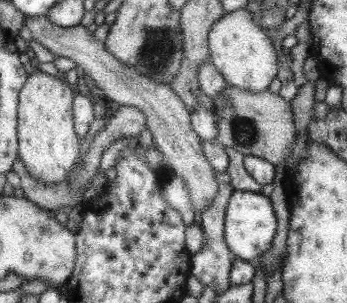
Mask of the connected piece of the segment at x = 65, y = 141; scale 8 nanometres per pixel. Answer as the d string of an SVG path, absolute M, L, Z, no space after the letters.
M36 70L32 73L21 94L19 137L21 138L21 159L30 175L39 181L62 183L72 169L80 162L80 140L75 114L76 91L60 77Z

